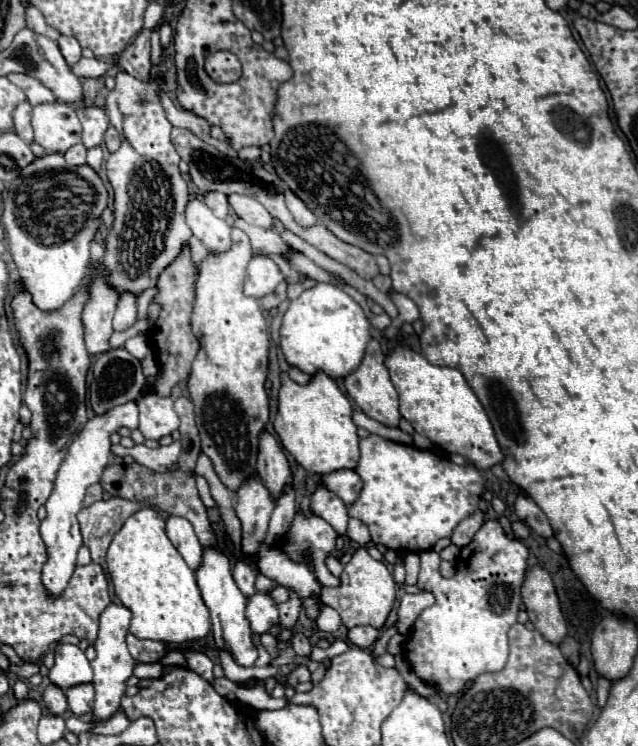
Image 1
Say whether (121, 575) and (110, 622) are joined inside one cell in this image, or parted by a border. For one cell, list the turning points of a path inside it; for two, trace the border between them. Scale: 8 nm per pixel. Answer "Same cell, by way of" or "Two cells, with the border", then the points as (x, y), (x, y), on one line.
Two cells, with the border (115, 599), (118, 601), (118, 603), (121, 603), (123, 606), (125, 606), (127, 610), (131, 611), (132, 618), (129, 626), (129, 633)

